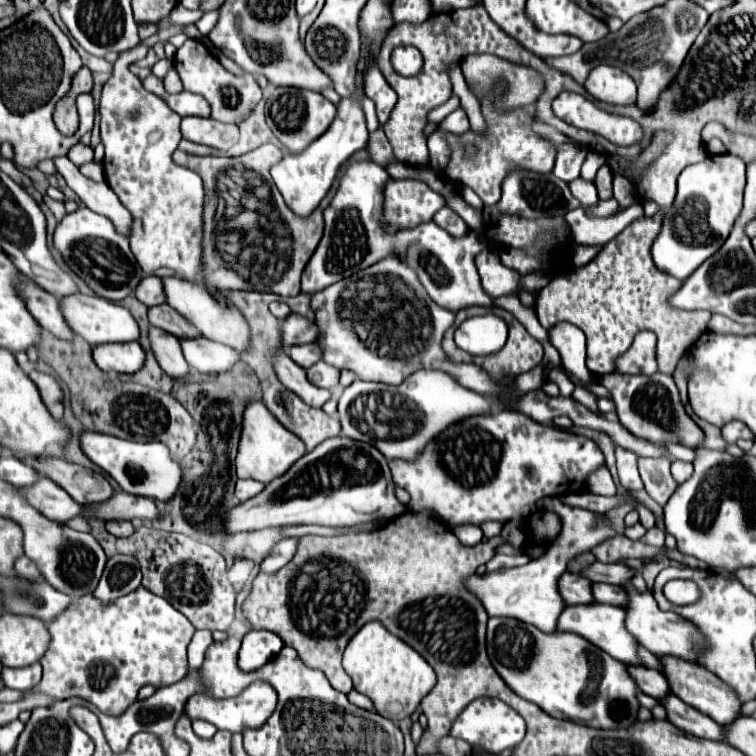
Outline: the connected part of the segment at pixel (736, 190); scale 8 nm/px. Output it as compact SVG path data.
M707 156L703 162L687 166L679 176L675 204L665 210L661 232L651 246L655 266L679 280L685 280L691 272L695 272L727 240L743 208L743 188L745 164L737 156Z

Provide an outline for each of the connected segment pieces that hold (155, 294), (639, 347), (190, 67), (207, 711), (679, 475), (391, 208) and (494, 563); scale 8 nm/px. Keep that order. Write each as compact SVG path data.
M145 276L139 282L139 288L135 288L135 298L139 298L139 302L147 304L149 308L155 306L155 304L163 304L165 302L165 292L163 292L161 278Z
M643 330L637 334L635 342L627 350L627 354L615 360L615 372L619 374L655 374L657 360L655 360L655 334Z
M187 40L181 48L177 48L175 54L175 70L185 86L185 90L201 94L207 98L207 102L211 104L211 116L219 122L227 122L227 124L239 124L241 120L245 120L249 116L249 112L255 108L255 104L261 100L261 88L255 82L255 78L251 74L245 76L233 76L231 72L227 72L217 58L213 58L209 54L209 50L199 42L199 40Z
M253 682L247 690L243 690L241 696L237 698L215 699L207 694L194 694L184 707L185 716L189 720L205 720L215 724L219 730L229 730L229 732L243 732L243 728L259 728L275 710L277 704L277 692L263 682Z
M673 460L673 464L671 464L671 476L677 480L677 484L683 484L685 480L689 480L691 472L693 472L693 466L689 462Z
M389 180L385 184L385 204L381 224L389 234L429 222L445 200L419 180Z
M495 554L489 562L487 562L487 570L499 570L499 568L513 568L513 566L521 566L527 564L529 556L525 554L517 554L517 556L507 556L507 554Z

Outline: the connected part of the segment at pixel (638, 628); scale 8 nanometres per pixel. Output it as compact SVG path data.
M623 584L623 588L631 596L631 604L627 604L627 608L625 608L625 612L627 612L625 624L627 624L627 630L635 636L635 640L639 644L643 644L653 654L661 654L661 656L673 654L673 656L679 656L683 660L695 662L699 650L703 650L703 646L705 646L703 636L697 632L697 628L673 612L659 610L659 606L649 590L639 592L631 584Z

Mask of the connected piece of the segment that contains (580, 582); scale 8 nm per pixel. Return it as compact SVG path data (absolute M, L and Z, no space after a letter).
M565 572L559 578L559 594L567 604L591 604L591 582L575 572Z

